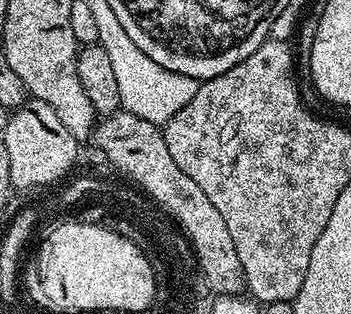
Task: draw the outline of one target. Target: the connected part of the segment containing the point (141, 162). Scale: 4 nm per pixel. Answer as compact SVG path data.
M117 111L107 114L97 124L94 135L102 133L108 139L116 139L116 135L120 137L122 133L122 159L120 155L116 159L116 145L112 145L113 161L143 182L160 201L164 201L164 204L180 217L191 252L196 260L204 261L204 273L208 273L208 281L212 281L215 286L213 292L216 295L239 294L245 288L245 283L242 263L238 260L237 249L234 248L234 238L230 236L230 231L226 231L226 222L222 219L218 207L214 207L214 203L206 199L202 187L198 187L198 183L194 183L194 179L190 179L190 175L186 175L182 167L178 167L178 163L174 163L166 147L161 126L146 119L138 119L138 115L133 113Z

